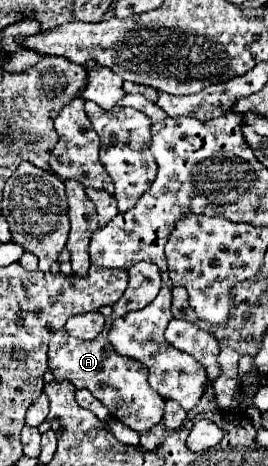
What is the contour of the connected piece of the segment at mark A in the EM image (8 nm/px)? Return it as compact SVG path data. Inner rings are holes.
M112 318L106 320L104 332L100 332L94 340L80 340L70 336L66 330L58 330L50 340L48 366L56 380L70 380L78 390L90 390L110 410L112 418L130 426L138 434L144 434L162 420L164 398L148 384L148 370L140 362L124 358L112 350L108 342L110 324Z

